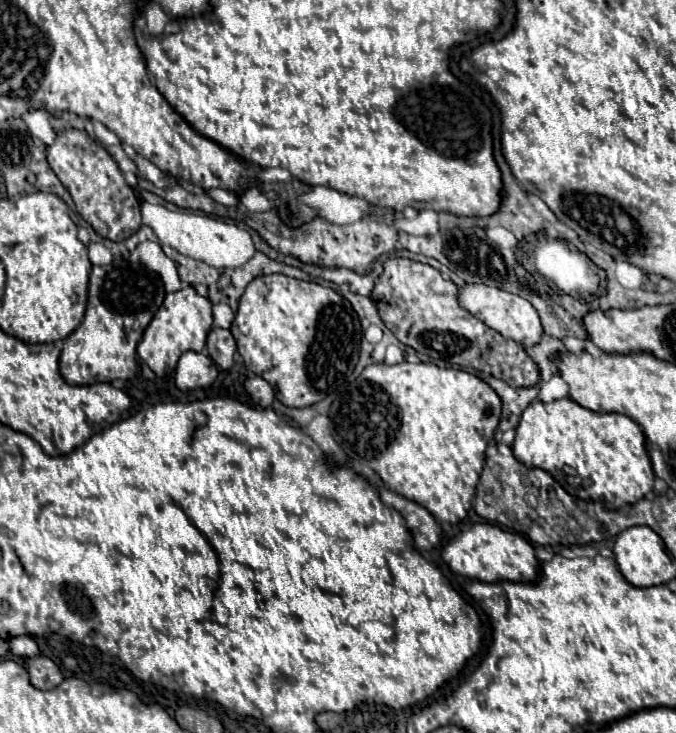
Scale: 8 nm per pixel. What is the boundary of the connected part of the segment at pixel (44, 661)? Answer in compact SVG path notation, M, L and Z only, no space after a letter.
M36 656L28 660L28 674L32 686L36 686L38 690L52 690L64 680L60 668L46 656Z

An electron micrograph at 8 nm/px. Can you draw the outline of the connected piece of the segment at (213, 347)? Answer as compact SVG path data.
M212 328L208 334L208 342L206 342L206 350L210 354L210 358L222 368L222 370L230 370L234 364L234 354L236 354L236 340L230 334L230 330L222 330L222 328Z

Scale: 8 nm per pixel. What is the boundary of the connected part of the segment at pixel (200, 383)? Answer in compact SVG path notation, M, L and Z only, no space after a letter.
M184 352L176 366L176 386L180 390L190 388L208 388L218 376L218 366L198 352Z

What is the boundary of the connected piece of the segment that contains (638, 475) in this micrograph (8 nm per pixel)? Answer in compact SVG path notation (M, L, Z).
M570 398L548 404L534 400L522 412L512 452L524 466L550 472L568 494L604 502L610 510L636 504L652 492L654 472L640 426L624 414L594 412Z

